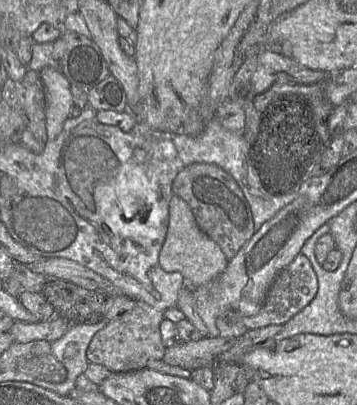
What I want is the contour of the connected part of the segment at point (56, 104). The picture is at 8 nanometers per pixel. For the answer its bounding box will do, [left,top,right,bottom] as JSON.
[39,66,73,141]

